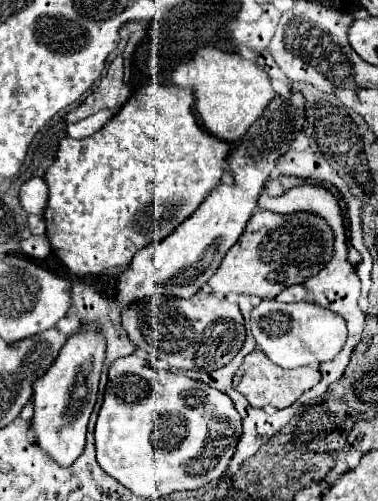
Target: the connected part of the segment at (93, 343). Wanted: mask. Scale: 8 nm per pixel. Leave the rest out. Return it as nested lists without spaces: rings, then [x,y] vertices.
[[[86,322],[80,330],[68,336],[52,368],[34,382],[34,418],[32,426],[36,442],[62,466],[72,464],[84,450],[86,426],[98,398],[100,370],[106,358],[106,338],[98,322]]]

